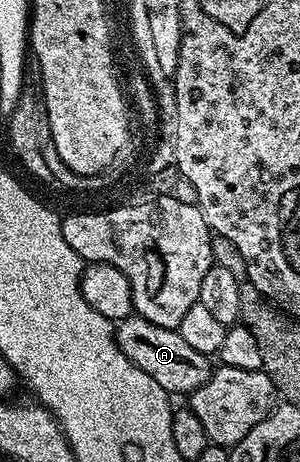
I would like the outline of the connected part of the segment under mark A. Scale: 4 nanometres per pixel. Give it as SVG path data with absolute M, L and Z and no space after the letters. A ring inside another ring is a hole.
M135 313L117 324L116 338L124 357L128 357L136 369L144 369L144 373L148 373L148 377L152 377L152 381L156 381L156 385L171 396L189 396L191 391L200 389L200 385L208 381L212 370L211 360L204 353L196 353L196 349L187 345L176 329L152 325L152 321Z

